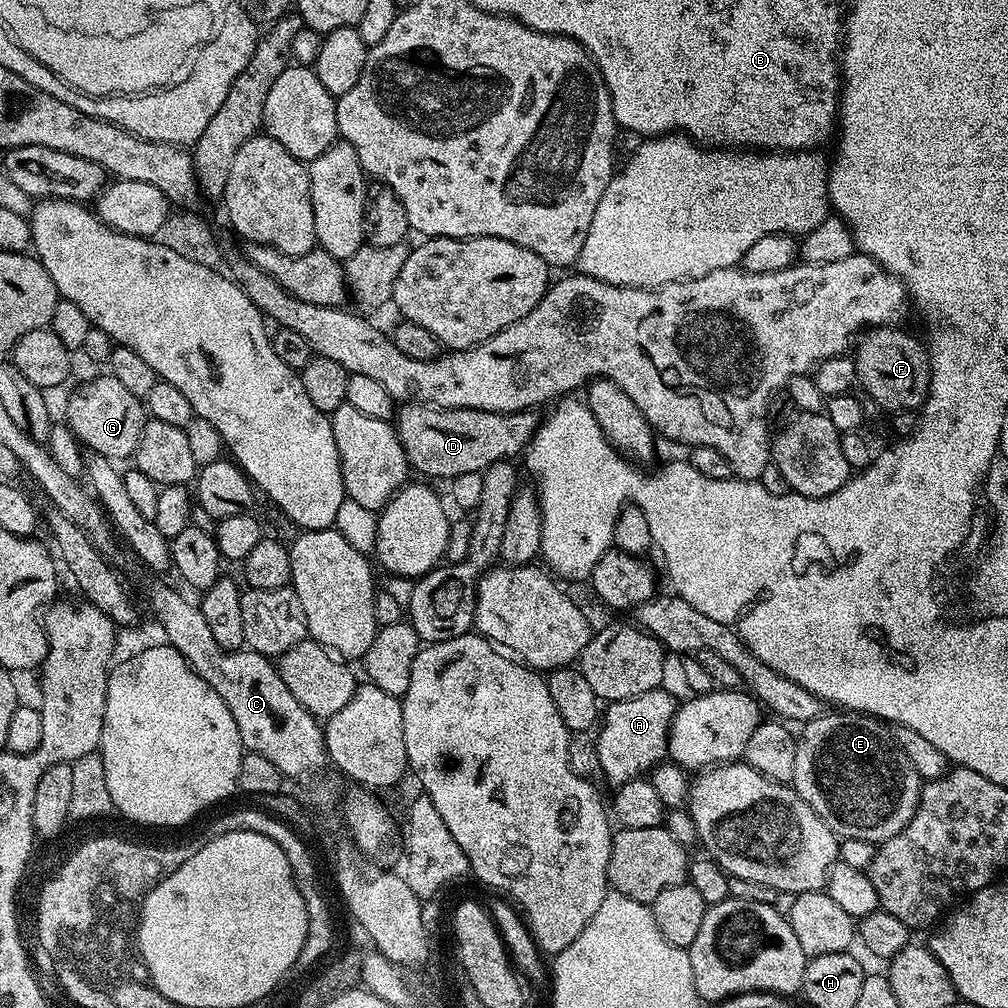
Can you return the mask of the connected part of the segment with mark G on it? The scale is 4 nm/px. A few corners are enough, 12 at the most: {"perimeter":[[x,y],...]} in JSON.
{"perimeter":[[110,374],[68,400],[68,428],[88,452],[135,457],[143,399]]}

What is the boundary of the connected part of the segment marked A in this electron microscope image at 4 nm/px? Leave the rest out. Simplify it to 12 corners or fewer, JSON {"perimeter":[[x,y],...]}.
{"perimeter":[[661,686],[603,709],[603,779],[643,777],[668,756],[678,700]]}

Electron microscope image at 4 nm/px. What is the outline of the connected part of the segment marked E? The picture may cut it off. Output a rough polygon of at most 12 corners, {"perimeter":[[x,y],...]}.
{"perimeter":[[876,717],[799,729],[796,793],[879,846],[914,818],[918,770]]}

